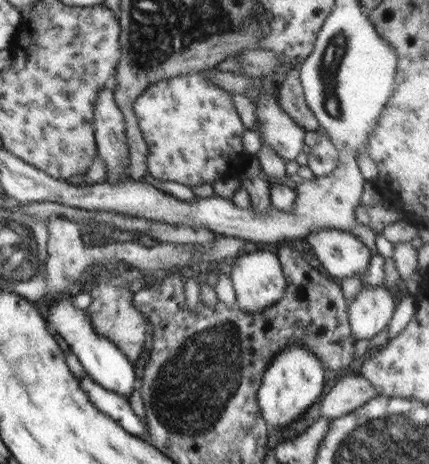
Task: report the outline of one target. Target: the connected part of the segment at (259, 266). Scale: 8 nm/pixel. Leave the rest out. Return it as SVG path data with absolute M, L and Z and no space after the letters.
M268 250L239 254L231 265L227 265L227 272L232 279L237 305L243 312L264 312L286 294L287 283L279 257Z

